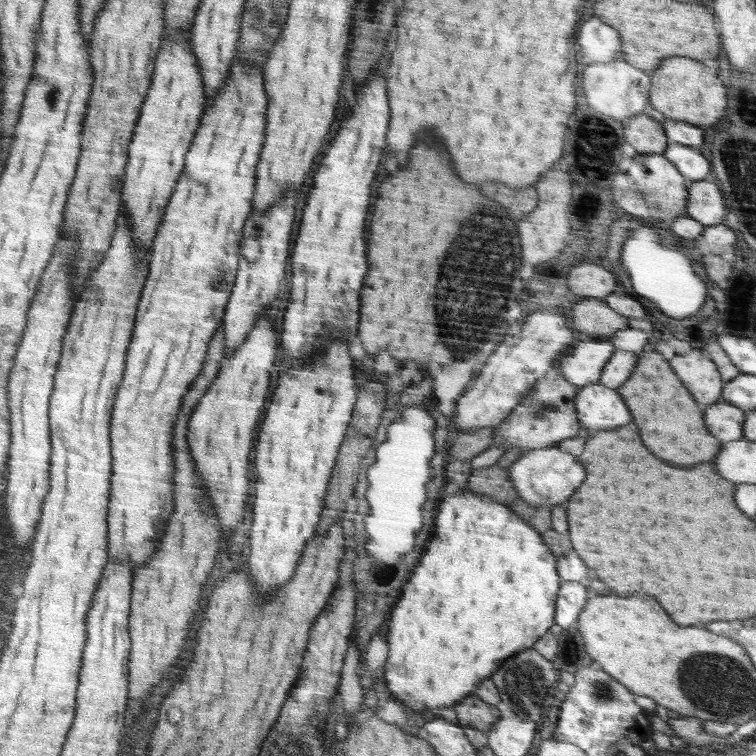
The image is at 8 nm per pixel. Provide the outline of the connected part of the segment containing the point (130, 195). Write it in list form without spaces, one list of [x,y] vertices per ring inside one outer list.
[[[189,30],[166,33],[156,65],[151,92],[131,144],[131,162],[127,166],[127,182],[123,190],[123,212],[131,215],[135,238],[139,238],[141,248],[152,256],[168,201],[186,168],[186,154],[202,121],[206,96],[202,67],[192,47]]]

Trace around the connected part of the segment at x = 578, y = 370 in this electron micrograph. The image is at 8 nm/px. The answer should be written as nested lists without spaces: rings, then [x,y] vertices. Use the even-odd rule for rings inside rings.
[[[586,338],[586,342],[581,341],[576,350],[562,358],[557,366],[557,373],[576,386],[595,385],[599,382],[604,364],[616,349],[611,338],[592,340]]]

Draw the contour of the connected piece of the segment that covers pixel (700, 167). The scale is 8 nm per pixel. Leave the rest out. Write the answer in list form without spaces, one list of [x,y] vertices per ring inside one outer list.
[[[667,139],[667,149],[664,157],[674,164],[674,167],[686,177],[690,183],[704,180],[710,171],[707,159],[694,151],[690,146],[678,144]]]

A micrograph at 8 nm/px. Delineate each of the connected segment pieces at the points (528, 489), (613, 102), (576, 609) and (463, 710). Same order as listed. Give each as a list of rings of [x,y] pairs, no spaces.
[[[558,445],[525,450],[508,469],[510,481],[518,487],[520,497],[530,506],[555,507],[556,504],[562,504],[576,492],[576,488],[586,478],[586,472],[576,462],[576,458],[572,454],[560,451]]]
[[[614,60],[610,64],[598,62],[598,64],[590,64],[584,68],[582,90],[584,90],[586,102],[590,108],[594,108],[610,118],[626,122],[632,116],[639,115],[644,110],[644,106],[648,104],[648,90],[651,90],[650,76],[644,70],[638,70],[624,60]]]
[[[564,581],[558,592],[555,623],[563,629],[570,628],[578,620],[586,602],[588,602],[588,594],[582,584]]]
[[[475,694],[462,698],[453,706],[457,714],[458,725],[469,726],[487,733],[494,723],[501,718],[504,710],[496,705],[486,704]]]

